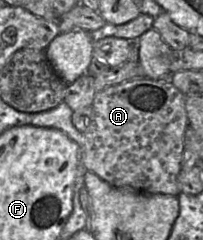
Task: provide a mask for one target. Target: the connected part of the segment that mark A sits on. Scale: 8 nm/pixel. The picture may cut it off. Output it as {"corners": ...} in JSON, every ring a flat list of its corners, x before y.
{"corners":[[141,77,107,87,95,94,92,121,83,133,85,144,81,149,80,162,87,171,95,173,112,186,129,187,148,194,177,196,180,193,178,174,187,126,185,94,171,83,171,79]]}

